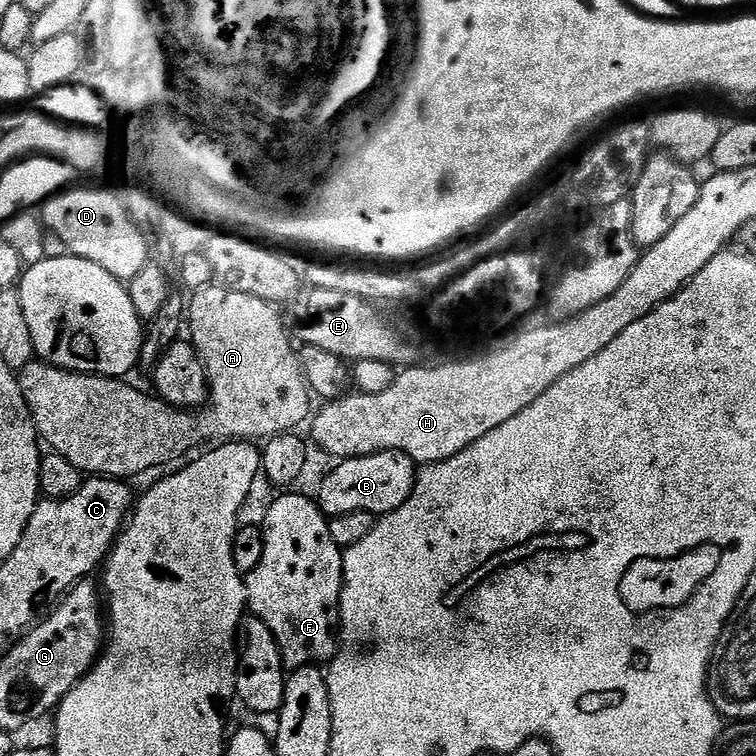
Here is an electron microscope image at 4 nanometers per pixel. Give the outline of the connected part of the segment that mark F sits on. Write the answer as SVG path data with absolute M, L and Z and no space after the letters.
M296 490L280 494L264 516L262 531L262 562L247 573L244 588L248 592L247 611L266 622L266 630L274 634L285 669L295 670L320 666L331 661L338 647L340 626L340 595L344 585L344 553L330 538L329 517L320 509L319 503L308 496L299 496Z

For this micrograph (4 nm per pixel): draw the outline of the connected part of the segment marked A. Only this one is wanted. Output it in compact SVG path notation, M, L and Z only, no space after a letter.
M223 286L198 288L191 296L192 301L186 304L186 328L192 331L190 343L208 377L207 401L195 414L174 408L155 395L147 396L124 384L128 382L120 378L67 372L64 368L55 368L43 362L33 362L19 369L20 389L26 398L26 406L36 425L39 439L45 445L48 443L55 455L78 466L81 474L92 478L140 476L151 468L160 468L170 463L179 452L188 452L203 440L260 442L280 432L299 429L299 424L309 419L310 389L304 380L304 373L300 371L300 358L285 331L281 313L262 298L229 292Z

